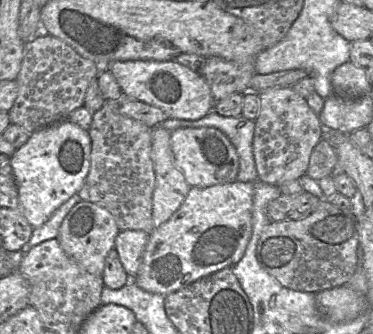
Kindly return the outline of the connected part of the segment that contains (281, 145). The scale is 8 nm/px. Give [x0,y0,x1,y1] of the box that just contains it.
[253,87,325,186]

